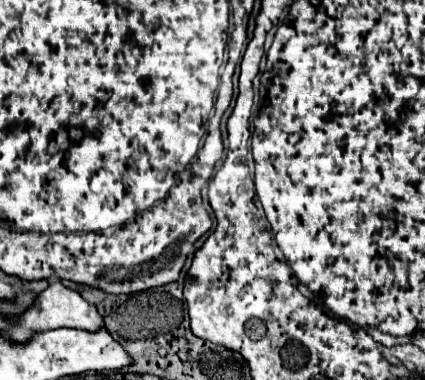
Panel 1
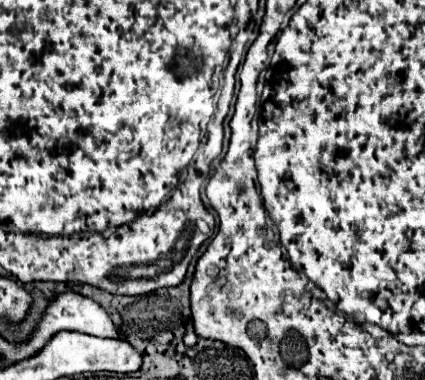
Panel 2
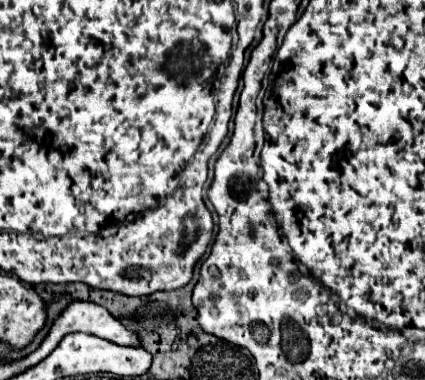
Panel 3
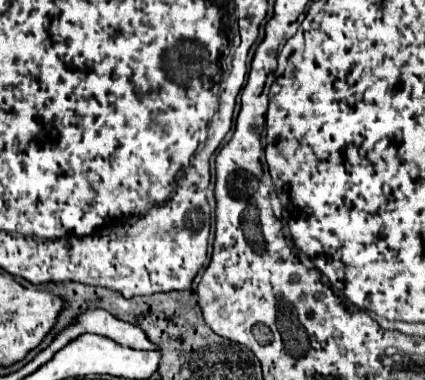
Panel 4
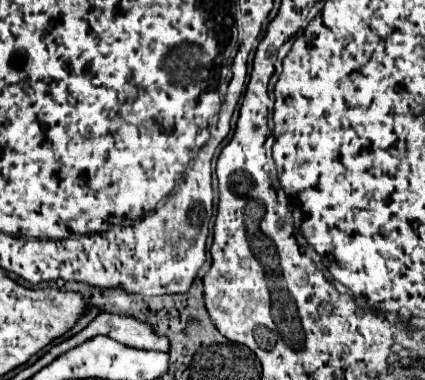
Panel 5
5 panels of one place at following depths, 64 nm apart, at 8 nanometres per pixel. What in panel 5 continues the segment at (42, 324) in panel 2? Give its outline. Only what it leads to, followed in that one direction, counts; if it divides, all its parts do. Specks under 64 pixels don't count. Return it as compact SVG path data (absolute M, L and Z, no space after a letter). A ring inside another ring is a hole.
M100 312L82 332L52 346L50 352L56 358L62 352L66 352L68 348L74 348L76 344L82 344L84 340L98 336L98 334L108 336L124 346L132 346L132 348L140 348L140 350L168 352L168 340L156 336L148 324L128 318L128 316L116 316L116 314L108 314L108 312Z

